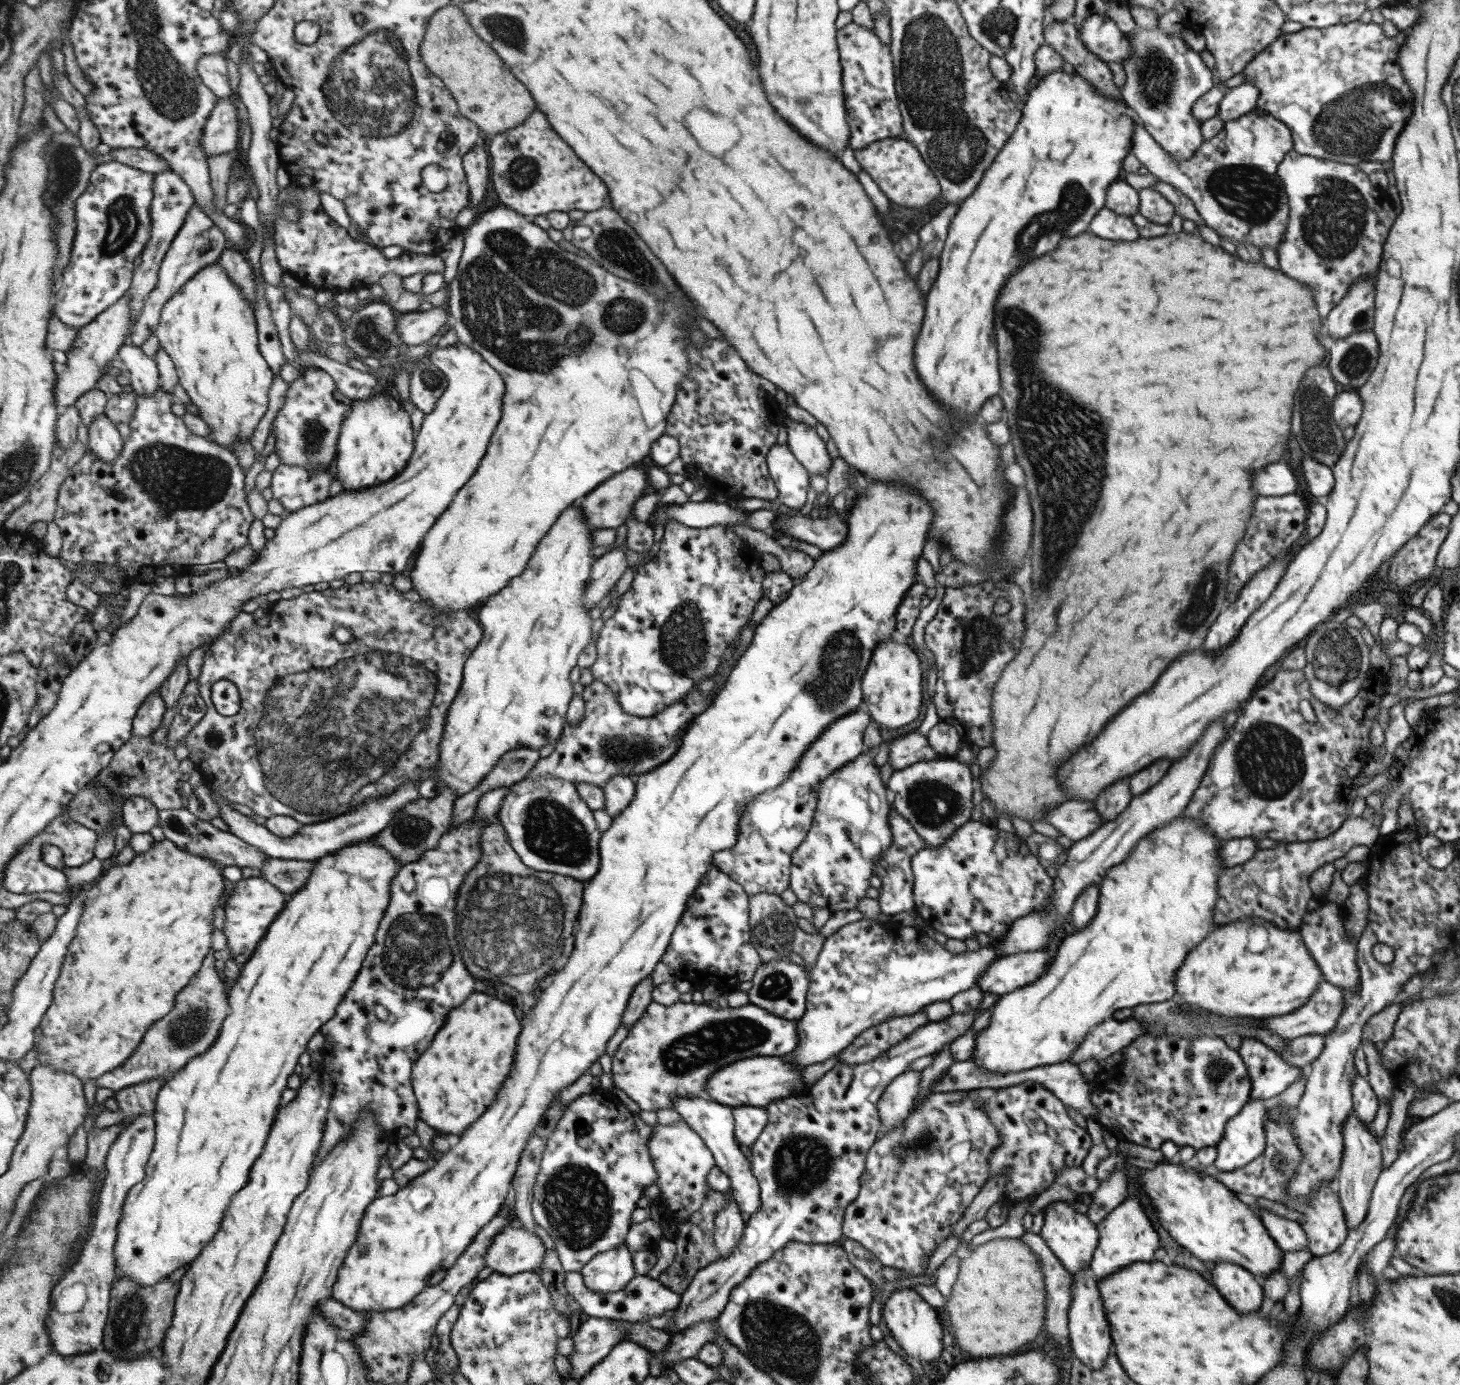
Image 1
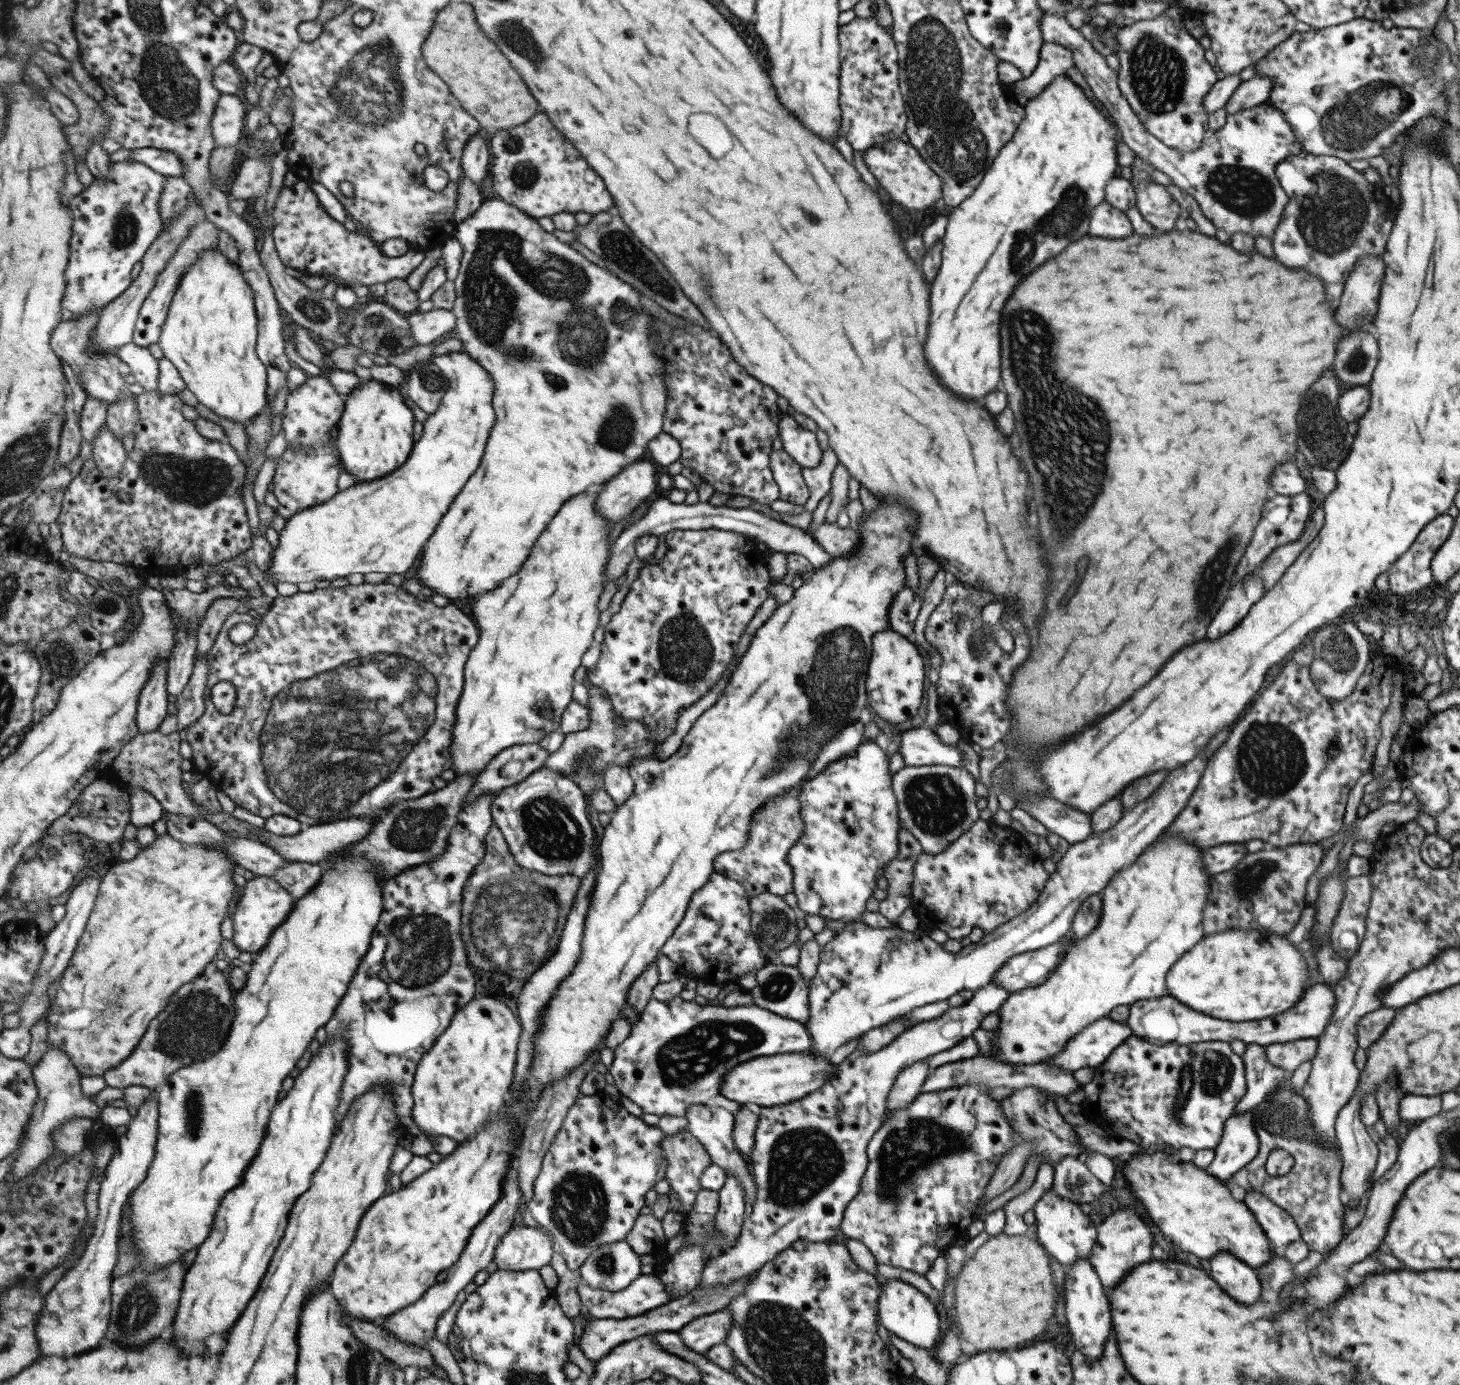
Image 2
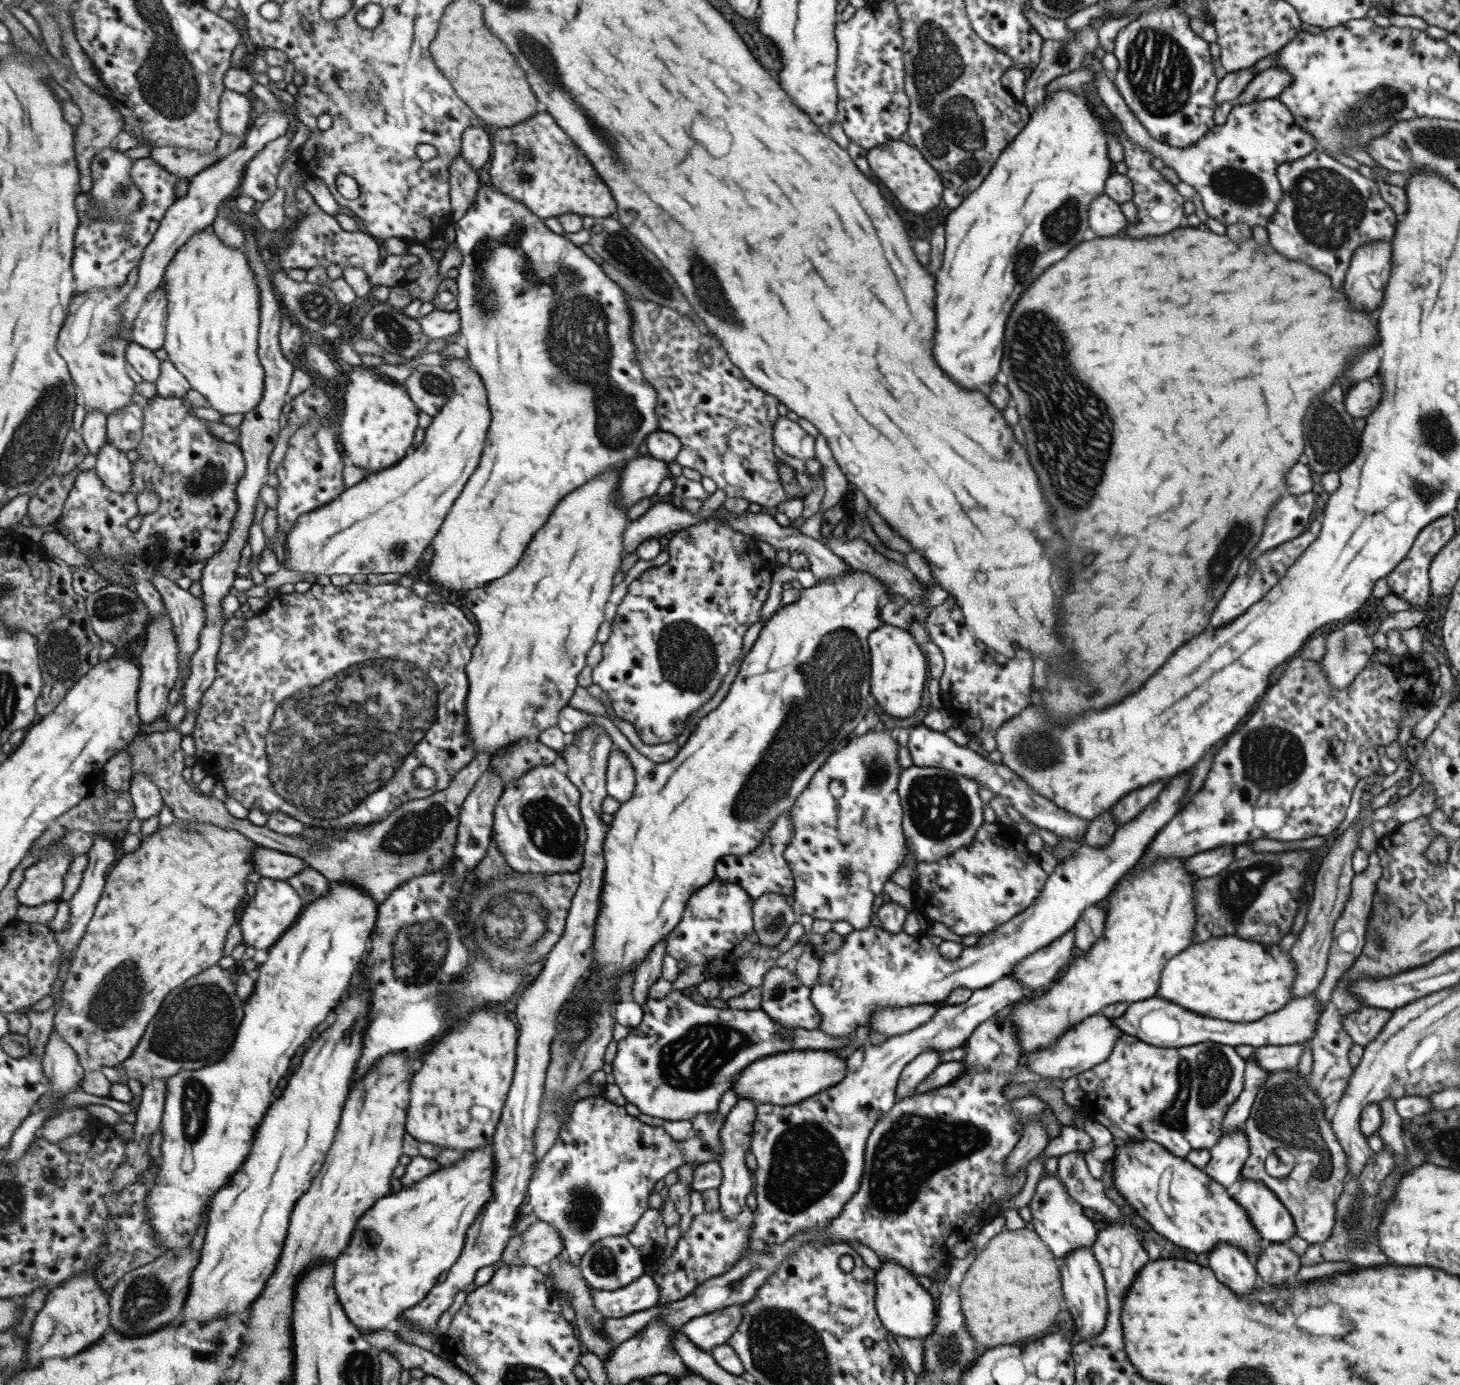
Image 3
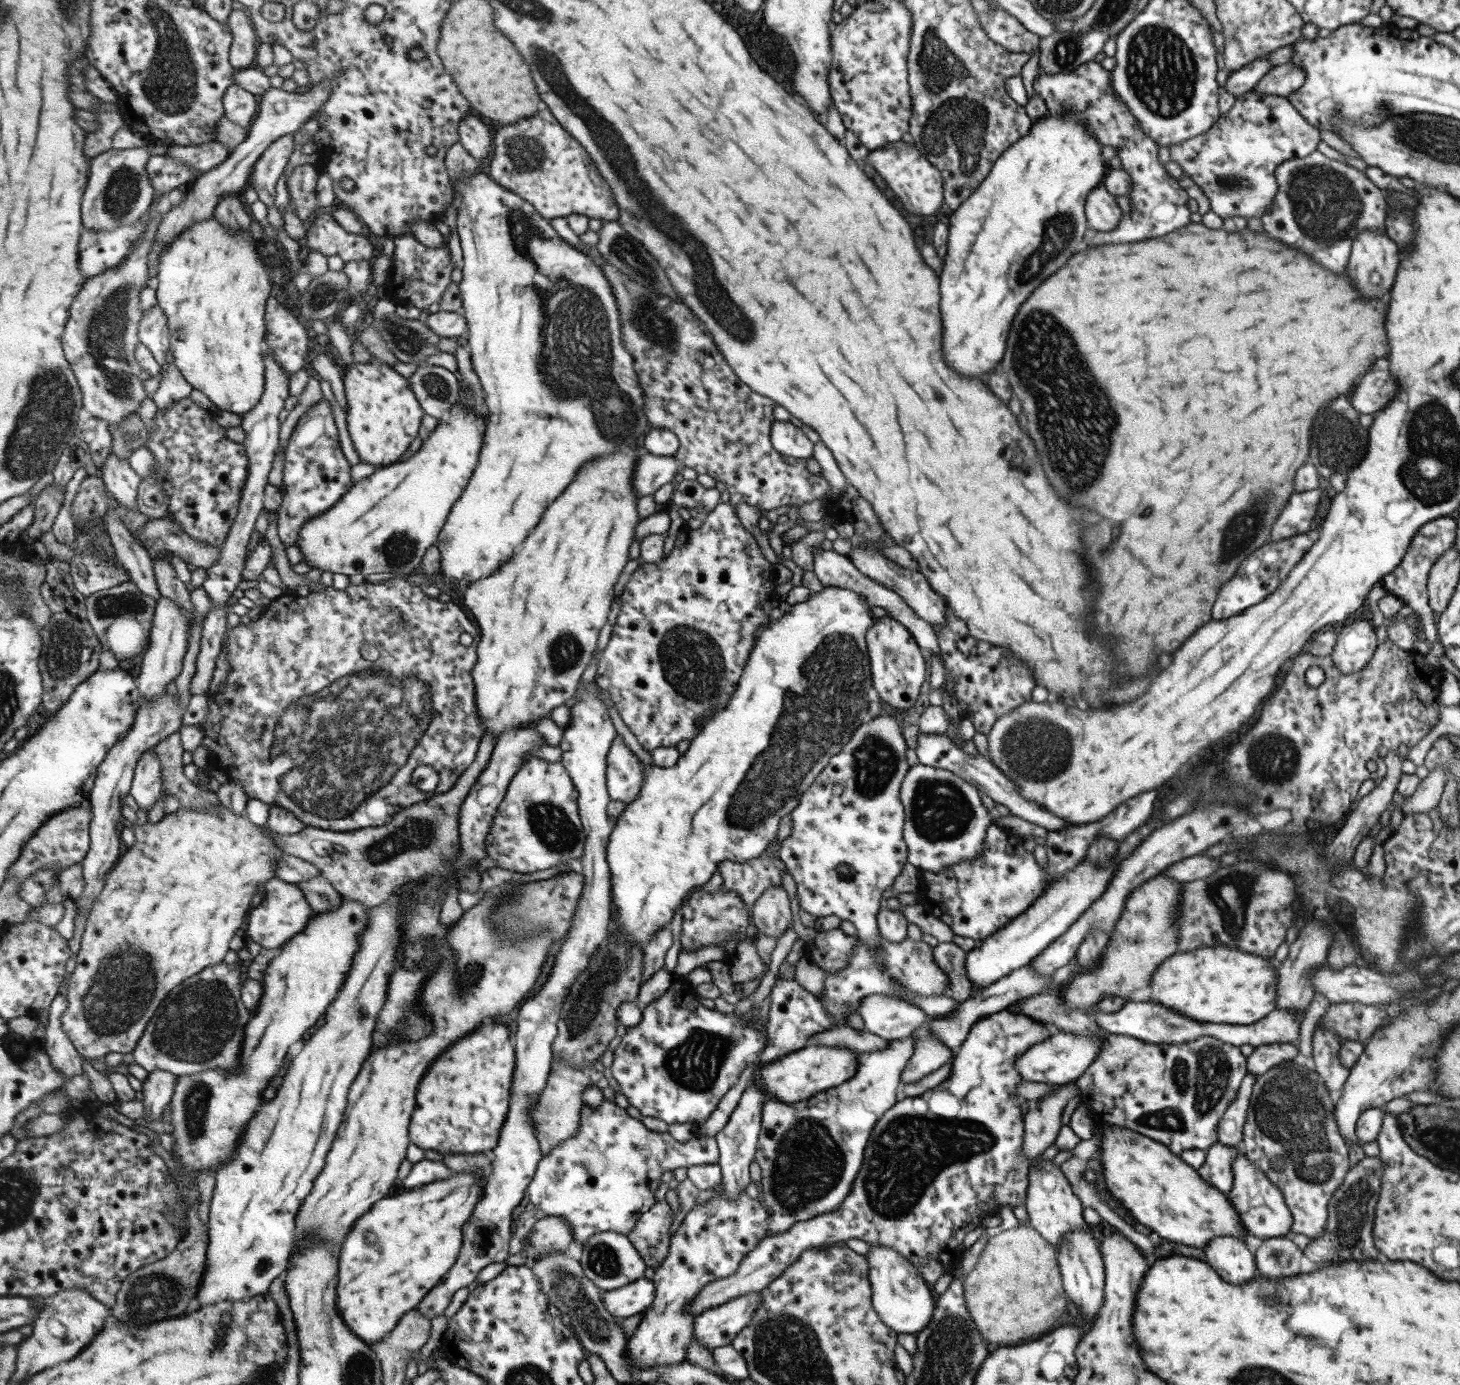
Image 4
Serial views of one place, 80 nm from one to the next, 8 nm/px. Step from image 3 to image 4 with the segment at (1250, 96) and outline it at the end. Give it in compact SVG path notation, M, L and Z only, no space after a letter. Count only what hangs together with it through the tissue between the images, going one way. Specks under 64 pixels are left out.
M1292 62L1271 67L1253 86L1254 92L1286 97L1304 81L1304 70Z

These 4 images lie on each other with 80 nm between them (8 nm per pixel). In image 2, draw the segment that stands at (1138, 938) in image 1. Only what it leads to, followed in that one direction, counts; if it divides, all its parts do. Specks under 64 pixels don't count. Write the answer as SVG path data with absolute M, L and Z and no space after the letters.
M1159 835L1135 860L1124 866L1100 892L1101 914L1096 927L1082 939L1071 940L1057 966L1039 986L1011 993L996 1010L999 1015L994 1048L1006 1065L1046 1062L1059 1054L1066 1042L1098 1018L1107 1017L1116 1006L1165 996L1165 975L1173 963L1203 938L1202 910L1208 900L1212 876L1202 863L1204 849L1177 835Z

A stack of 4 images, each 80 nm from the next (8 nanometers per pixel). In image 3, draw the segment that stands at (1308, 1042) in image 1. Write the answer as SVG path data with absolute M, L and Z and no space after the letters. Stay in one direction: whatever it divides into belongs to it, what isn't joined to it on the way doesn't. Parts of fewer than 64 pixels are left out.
M1303 1043L1261 1046L1250 1052L1253 1054L1255 1062L1267 1069L1268 1072L1281 1069L1287 1070L1297 1065L1299 1056L1303 1054Z

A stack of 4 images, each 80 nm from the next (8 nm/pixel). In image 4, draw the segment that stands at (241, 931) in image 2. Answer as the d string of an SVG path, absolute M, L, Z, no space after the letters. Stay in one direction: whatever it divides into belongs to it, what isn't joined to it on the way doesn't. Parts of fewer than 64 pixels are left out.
M273 878L264 885L265 893L261 902L252 908L248 917L249 940L258 943L263 948L282 948L296 934L308 925L309 919L315 914L308 898L297 884L287 883L281 878Z

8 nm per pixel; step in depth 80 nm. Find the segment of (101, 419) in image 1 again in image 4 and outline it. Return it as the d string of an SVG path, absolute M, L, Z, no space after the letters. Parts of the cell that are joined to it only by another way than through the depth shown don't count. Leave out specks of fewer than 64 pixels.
M112 452L102 468L102 478L114 498L130 511L138 509L138 492L143 479L127 459L120 459Z

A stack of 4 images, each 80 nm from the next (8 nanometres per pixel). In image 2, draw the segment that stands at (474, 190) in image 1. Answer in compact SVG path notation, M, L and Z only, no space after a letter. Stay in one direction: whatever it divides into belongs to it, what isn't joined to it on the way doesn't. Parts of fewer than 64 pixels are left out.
M484 132L477 133L465 147L462 165L464 174L471 180L475 181L479 187L483 184L483 180L487 178L489 172L489 162L491 162L491 150L487 146L489 142L485 140Z

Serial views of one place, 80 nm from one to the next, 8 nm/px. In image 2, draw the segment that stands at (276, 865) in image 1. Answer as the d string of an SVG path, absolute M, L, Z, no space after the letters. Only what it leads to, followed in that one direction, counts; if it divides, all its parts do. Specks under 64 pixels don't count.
M293 862L276 870L272 878L285 887L296 900L309 894L323 880L324 870L321 864Z

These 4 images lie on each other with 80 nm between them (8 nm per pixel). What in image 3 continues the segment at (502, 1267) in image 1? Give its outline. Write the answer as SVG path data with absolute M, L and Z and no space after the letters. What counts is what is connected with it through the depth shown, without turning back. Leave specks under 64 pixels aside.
M537 1220L520 1235L511 1237L501 1261L509 1266L543 1266L557 1260L564 1248L564 1238L559 1229Z

